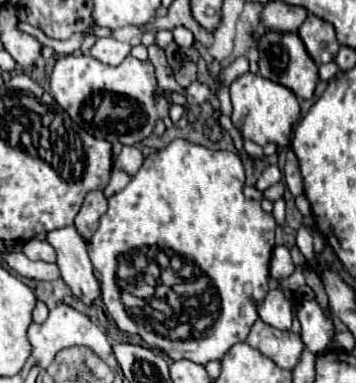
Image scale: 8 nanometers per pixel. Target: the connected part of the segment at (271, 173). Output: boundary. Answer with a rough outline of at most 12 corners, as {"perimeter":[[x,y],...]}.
{"perimeter":[[277,164],[262,172],[255,187],[264,191],[278,183],[282,173]]}

